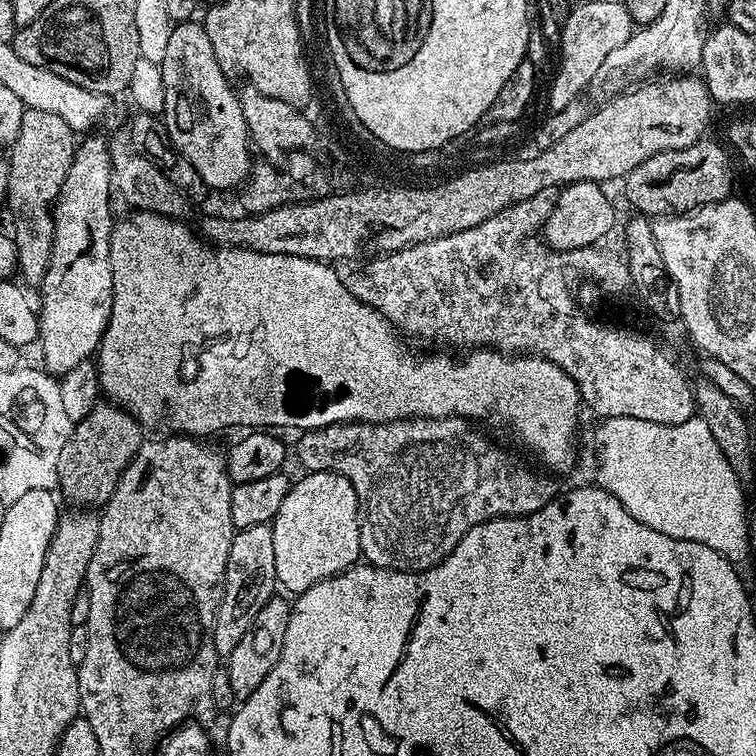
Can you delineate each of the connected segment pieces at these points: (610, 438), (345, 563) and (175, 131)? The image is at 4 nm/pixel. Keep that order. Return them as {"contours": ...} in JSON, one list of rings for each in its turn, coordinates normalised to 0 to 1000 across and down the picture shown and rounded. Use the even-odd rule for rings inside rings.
{"contours":[[[[799,553],[792,560],[794,562],[788,566],[788,619],[794,623],[792,644],[810,651],[812,659],[817,659],[817,664],[823,664],[823,669],[828,669],[828,675],[833,675],[833,680],[844,685],[844,690],[849,690],[849,696],[860,696],[860,701],[870,701],[870,706],[881,706],[886,712],[939,722],[939,728],[955,733],[967,746],[983,747],[983,741],[989,735],[989,677],[984,673],[984,651],[979,647],[983,646],[981,638],[971,627],[966,611],[960,611],[960,601],[950,595],[950,585],[944,585],[944,574],[939,574],[934,558],[917,553],[896,561],[872,561],[870,558],[849,558],[849,553]]],[[[407,624],[397,636],[393,634],[358,690],[366,774],[377,784],[396,786],[464,751],[479,735],[478,687],[479,668],[474,653],[452,627]]],[[[234,30],[220,61],[220,77],[214,77],[210,87],[214,114],[220,114],[214,157],[229,193],[265,231],[263,242],[269,247],[280,251],[287,243],[291,249],[316,250],[336,221],[328,168],[325,156],[320,156],[313,118],[302,112],[306,111],[303,102],[298,101],[294,87],[288,87],[283,61],[278,61],[269,30]]]]}

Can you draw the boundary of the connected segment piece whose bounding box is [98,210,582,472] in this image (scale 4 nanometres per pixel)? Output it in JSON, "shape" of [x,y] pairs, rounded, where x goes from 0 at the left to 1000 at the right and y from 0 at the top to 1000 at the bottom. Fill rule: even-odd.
{"shape":[[[184,278],[173,282],[175,287],[171,291],[164,291],[152,298],[148,303],[148,324],[146,325],[146,352],[148,353],[148,419],[143,427],[143,435],[138,438],[138,446],[132,448],[132,459],[130,462],[130,491],[132,495],[132,516],[134,520],[147,533],[156,534],[165,540],[172,549],[180,554],[192,567],[206,566],[216,556],[222,556],[222,561],[229,573],[247,574],[255,579],[275,579],[279,571],[291,571],[295,566],[323,566],[317,569],[372,569],[370,566],[392,566],[390,569],[406,569],[409,566],[430,566],[438,561],[459,561],[462,558],[475,558],[478,561],[509,561],[517,556],[537,556],[548,550],[565,550],[567,556],[579,556],[586,550],[611,550],[624,558],[635,558],[630,556],[642,556],[646,561],[652,561],[656,566],[668,566],[680,581],[688,587],[694,587],[706,602],[714,603],[714,608],[722,618],[733,624],[751,624],[762,614],[762,565],[767,561],[767,540],[770,545],[770,530],[767,528],[767,517],[759,505],[759,500],[754,500],[754,495],[749,495],[749,489],[743,489],[738,484],[733,484],[733,479],[721,476],[717,471],[708,468],[683,468],[672,470],[661,463],[649,460],[632,460],[618,467],[619,476],[598,478],[593,471],[566,471],[562,476],[556,476],[550,481],[550,476],[545,472],[545,466],[540,460],[533,460],[524,451],[526,446],[525,435],[515,429],[513,423],[504,413],[495,410],[484,399],[479,399],[474,394],[468,394],[468,389],[463,389],[459,374],[448,365],[438,353],[438,348],[426,344],[411,344],[410,341],[399,341],[398,339],[385,339],[384,336],[347,336],[337,333],[329,328],[303,328],[300,325],[276,325],[258,306],[254,307],[247,302],[247,295],[237,291],[229,291],[225,286],[210,286],[202,280],[187,280]],[[247,460],[270,460],[265,466],[265,478],[259,481],[259,499],[247,508],[238,499],[238,491],[243,487],[243,464]]]}

